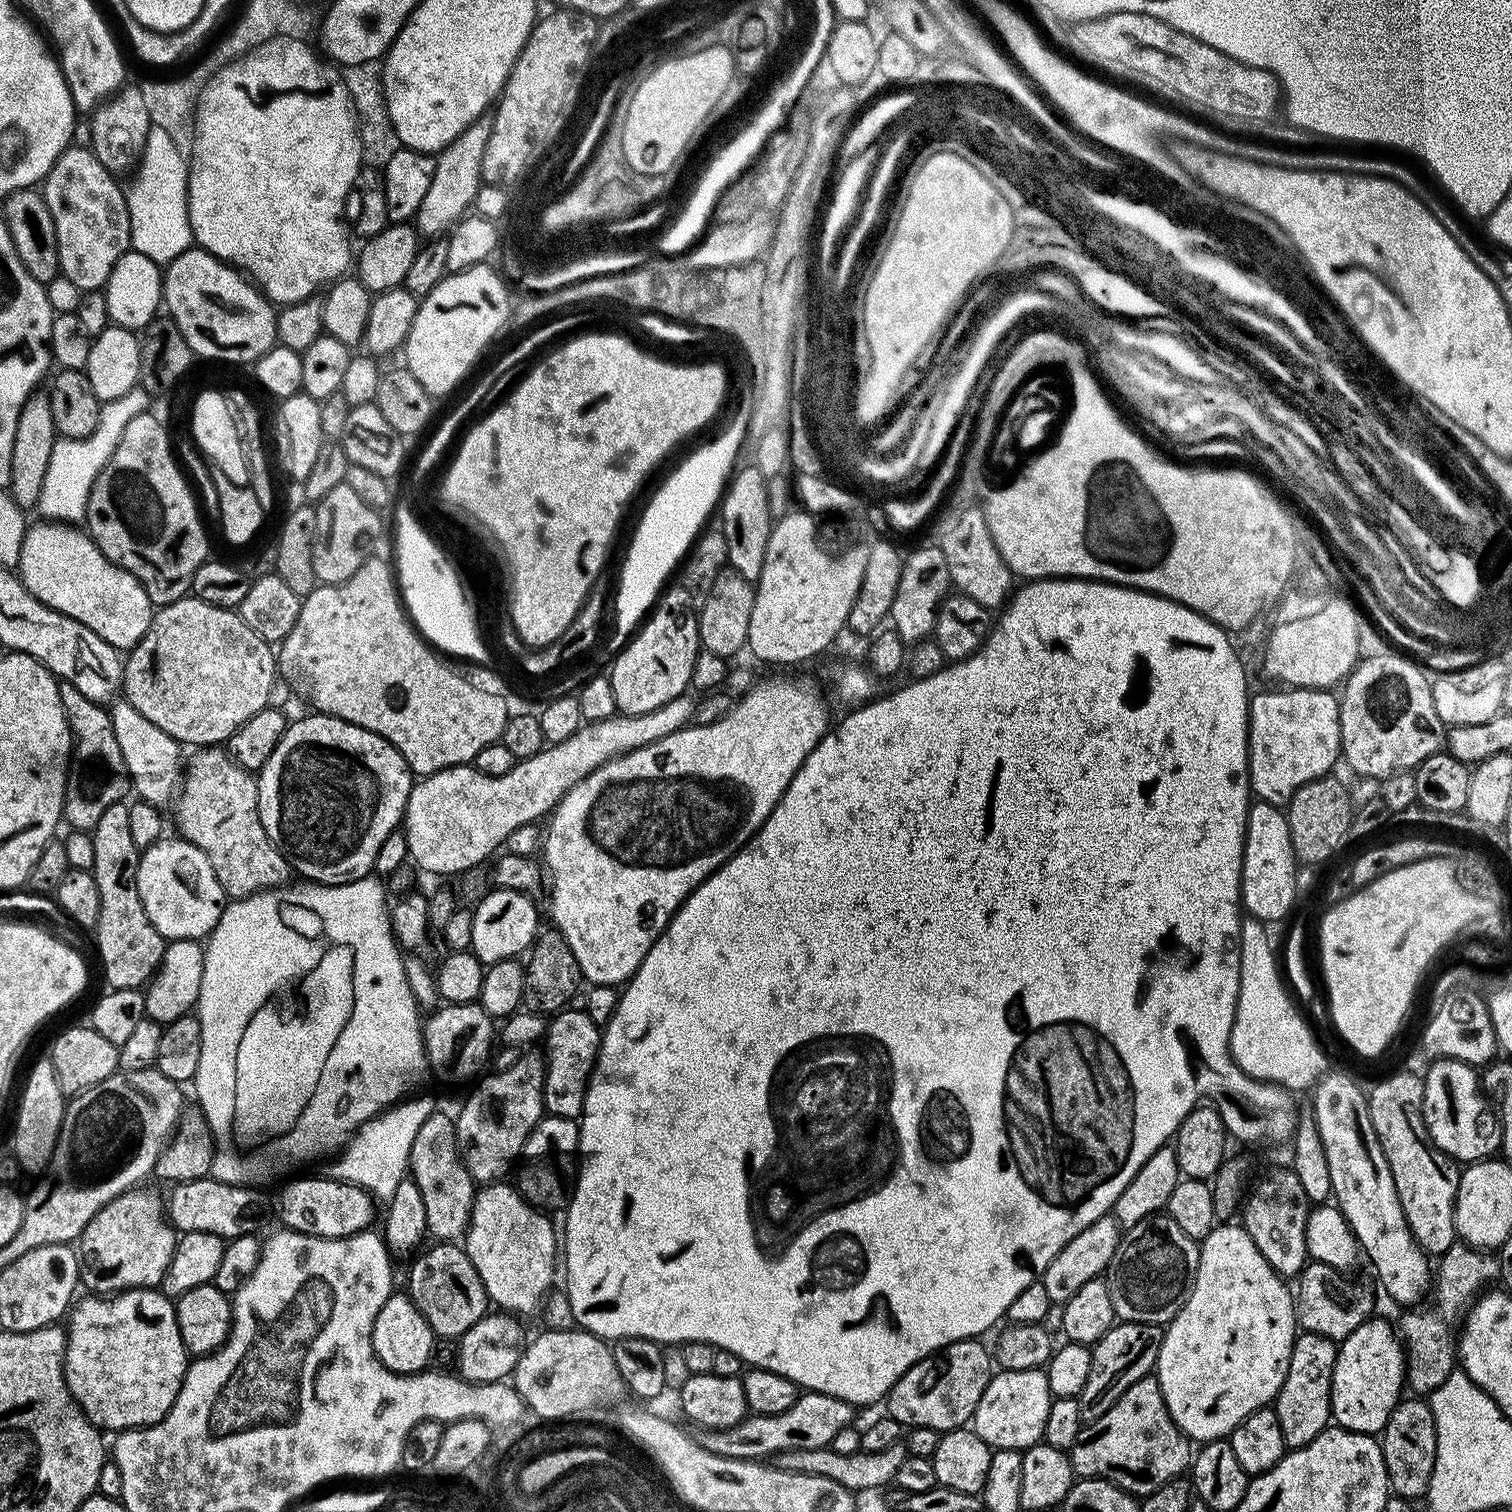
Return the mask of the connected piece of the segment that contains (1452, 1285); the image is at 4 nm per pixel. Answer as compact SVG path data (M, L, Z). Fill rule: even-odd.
M1463 1242L1452 1244L1450 1250L1439 1256L1434 1268L1432 1305L1429 1308L1409 1307L1400 1324L1398 1320L1398 1331L1406 1353L1406 1384L1409 1389L1431 1390L1450 1378L1458 1364L1458 1325L1474 1303L1472 1292L1487 1289L1491 1285L1488 1283L1492 1279L1495 1281L1499 1274L1499 1259L1491 1251L1469 1248Z

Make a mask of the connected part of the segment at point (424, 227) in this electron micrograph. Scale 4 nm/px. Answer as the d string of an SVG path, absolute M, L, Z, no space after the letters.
M479 116L454 142L450 142L436 156L434 178L422 198L414 217L414 227L421 237L440 236L451 233L452 229L464 219L466 213L475 205L476 195L482 186L482 154L486 154L486 142L490 142L492 116Z

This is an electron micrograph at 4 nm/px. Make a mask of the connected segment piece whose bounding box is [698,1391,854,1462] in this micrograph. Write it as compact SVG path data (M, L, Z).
M805 1391L797 1395L794 1406L790 1406L790 1410L782 1410L782 1414L769 1416L749 1414L729 1428L701 1431L698 1441L710 1454L728 1459L760 1462L765 1458L775 1458L779 1452L786 1450L829 1447L838 1435L838 1430L847 1428L853 1423L852 1412L854 1412L853 1405L847 1400L834 1398L825 1392Z

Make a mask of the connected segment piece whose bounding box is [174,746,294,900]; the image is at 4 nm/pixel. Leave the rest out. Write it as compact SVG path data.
M204 746L192 757L187 757L186 767L182 772L182 787L174 801L176 808L176 828L181 837L189 840L214 866L218 882L222 882L225 897L241 900L243 896L253 896L255 892L264 892L268 888L278 888L289 883L294 869L286 857L276 849L274 841L268 839L258 814L258 786L256 776L238 766L220 746Z

